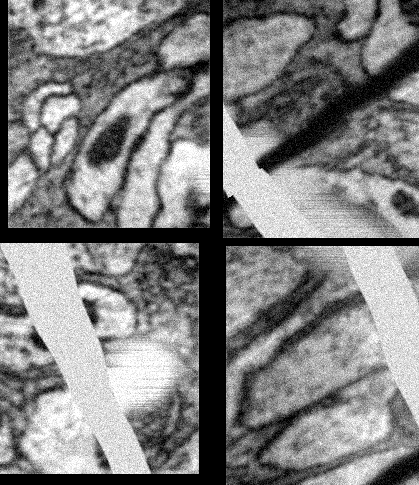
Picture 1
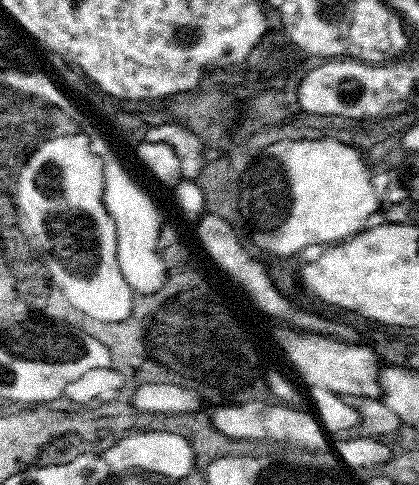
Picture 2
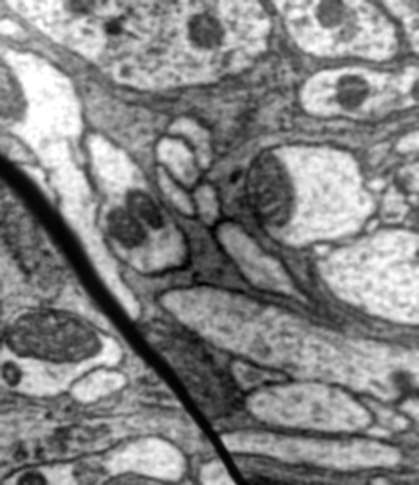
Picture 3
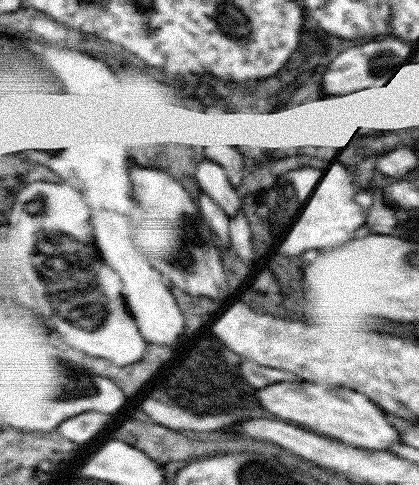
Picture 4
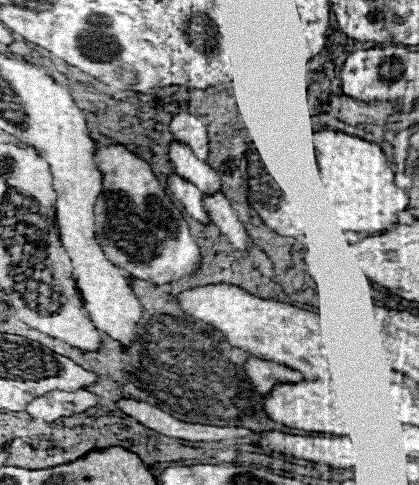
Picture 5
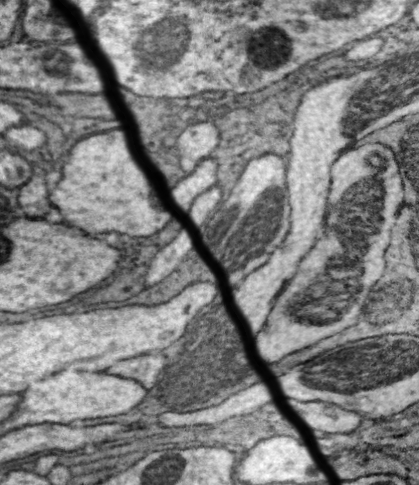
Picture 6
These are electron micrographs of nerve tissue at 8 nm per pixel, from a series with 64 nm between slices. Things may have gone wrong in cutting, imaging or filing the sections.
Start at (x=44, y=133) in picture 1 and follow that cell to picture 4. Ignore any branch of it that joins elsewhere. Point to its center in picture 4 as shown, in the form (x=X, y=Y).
(x=240, y=237)

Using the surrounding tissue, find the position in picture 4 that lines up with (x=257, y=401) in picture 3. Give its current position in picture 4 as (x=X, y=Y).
(x=258, y=393)

